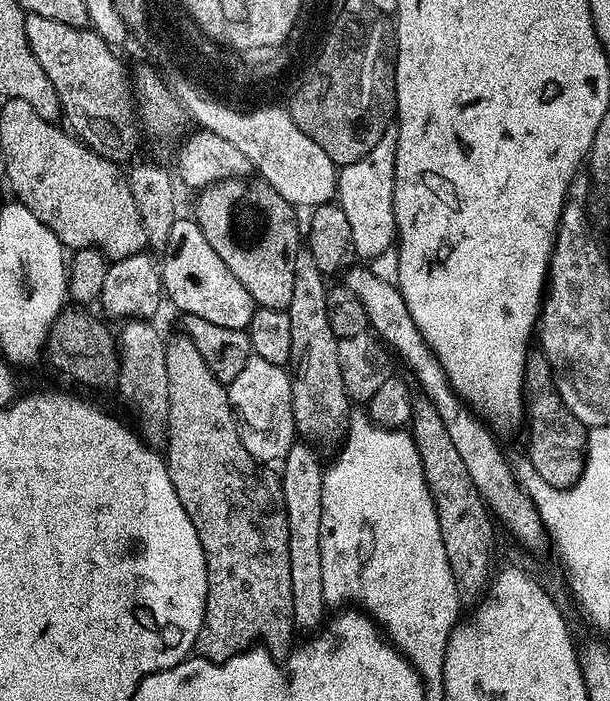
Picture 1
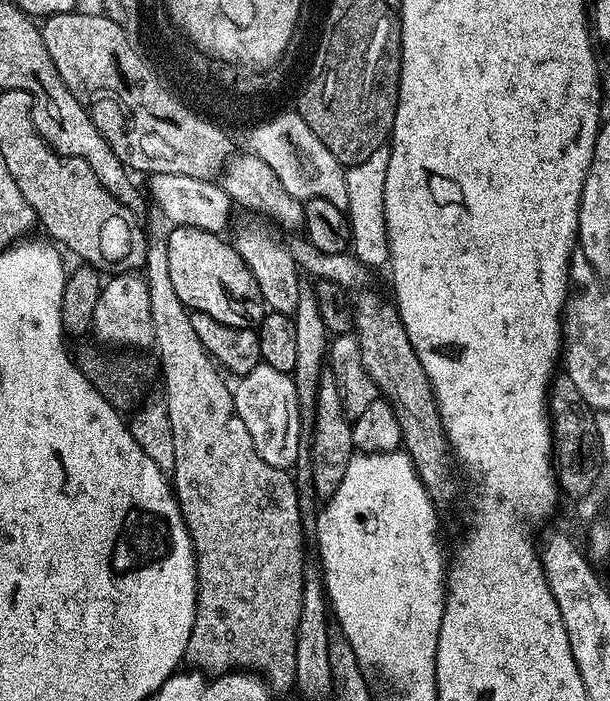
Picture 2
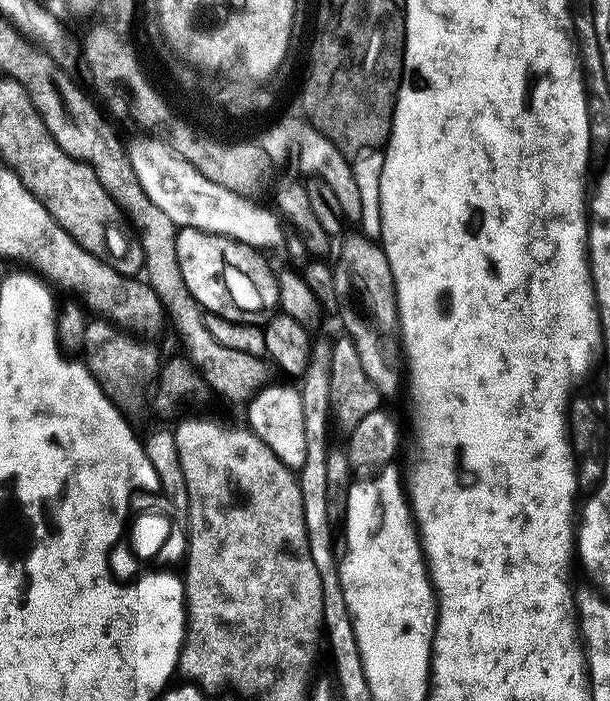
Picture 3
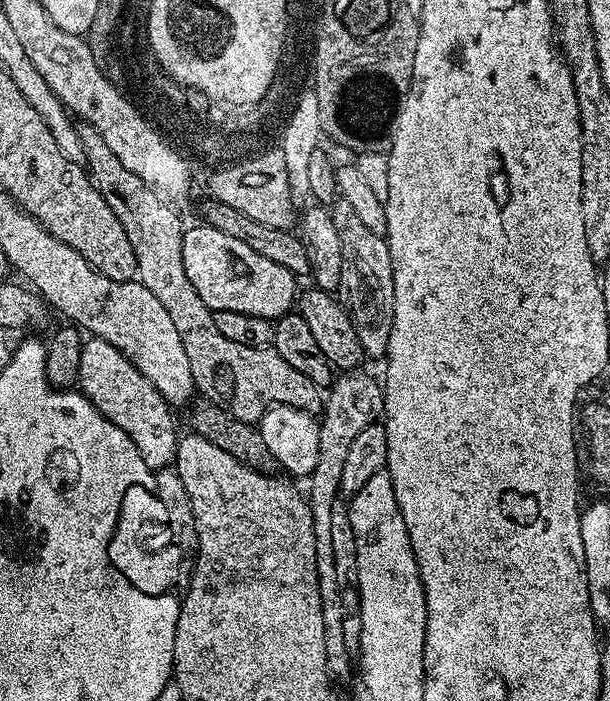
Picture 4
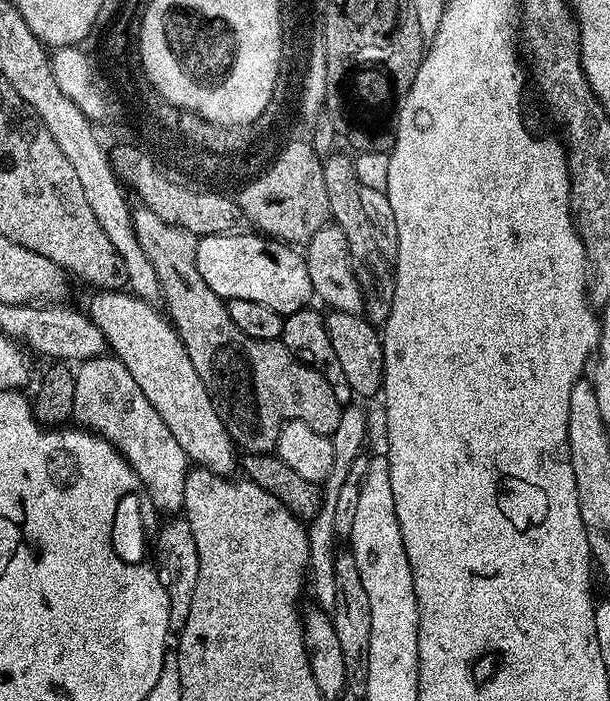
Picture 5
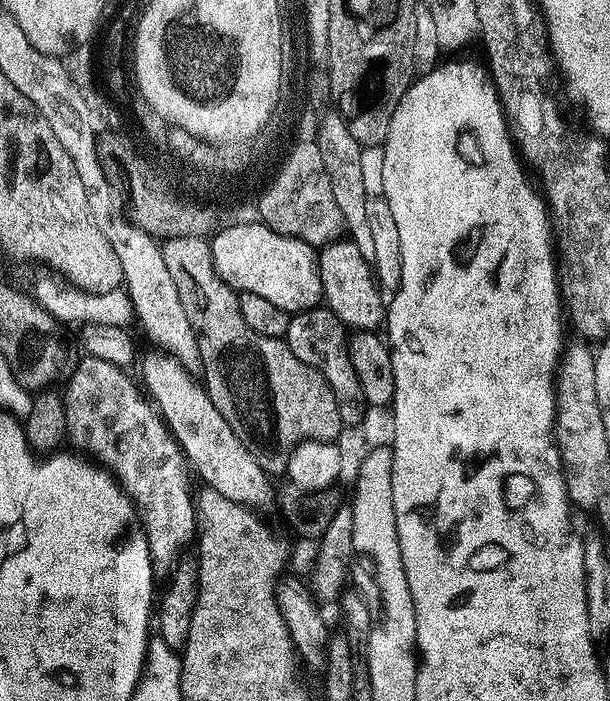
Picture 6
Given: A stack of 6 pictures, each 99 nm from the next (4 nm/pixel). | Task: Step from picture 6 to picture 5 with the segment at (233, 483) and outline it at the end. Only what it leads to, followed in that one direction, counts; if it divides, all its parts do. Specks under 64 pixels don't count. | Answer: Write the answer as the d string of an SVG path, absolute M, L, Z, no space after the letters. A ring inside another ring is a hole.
M100 290L95 295L86 307L86 314L94 326L102 330L105 343L116 359L130 370L134 382L138 382L138 390L146 394L150 406L154 406L162 422L170 426L170 434L178 438L178 446L182 446L189 461L201 468L209 468L218 476L228 476L231 468L238 464L238 456L236 460L232 453L234 441L228 435L206 386L202 386L202 378L198 378L198 370L194 370L194 362L190 362L190 354L186 354L186 346L175 327L155 303L131 291Z

